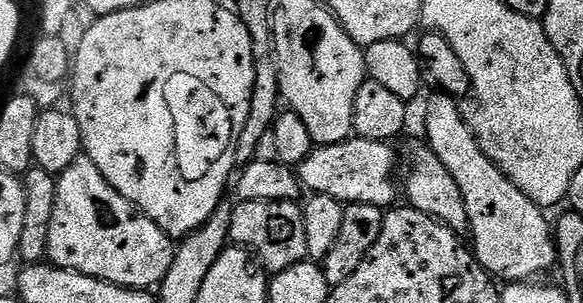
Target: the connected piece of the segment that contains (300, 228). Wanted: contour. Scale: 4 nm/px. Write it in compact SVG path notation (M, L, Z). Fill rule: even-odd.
M240 202L239 205L233 209L232 219L230 220L230 239L235 245L243 246L252 251L260 263L264 265L265 271L275 272L278 270L285 270L294 264L305 261L306 258L306 228L304 227L304 211L296 202Z

